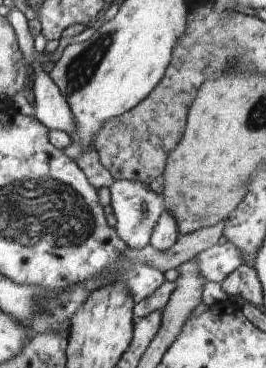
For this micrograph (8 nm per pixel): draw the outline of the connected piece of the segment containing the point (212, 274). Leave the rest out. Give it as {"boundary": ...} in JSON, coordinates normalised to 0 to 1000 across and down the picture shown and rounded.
{"boundary":[[[853,655],[767,677],[726,701],[744,745],[793,769],[831,769],[906,715],[902,688]]]}

